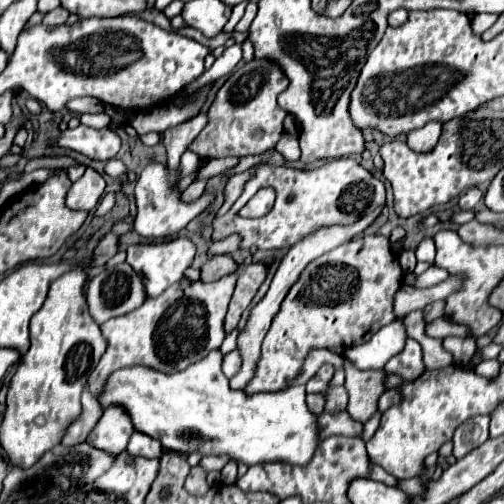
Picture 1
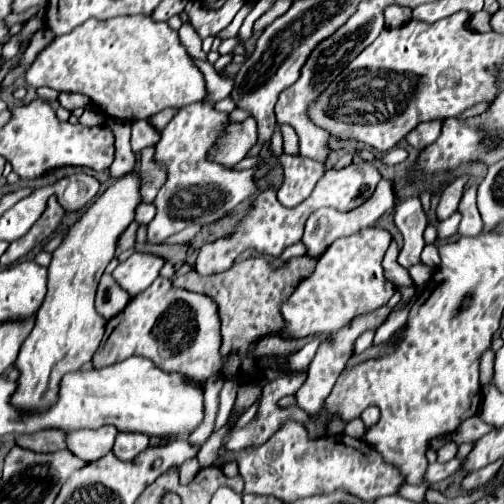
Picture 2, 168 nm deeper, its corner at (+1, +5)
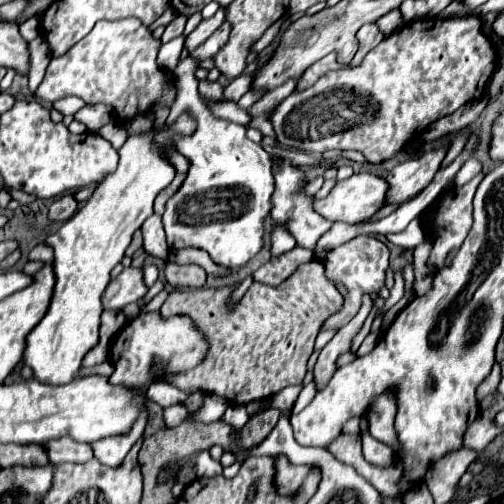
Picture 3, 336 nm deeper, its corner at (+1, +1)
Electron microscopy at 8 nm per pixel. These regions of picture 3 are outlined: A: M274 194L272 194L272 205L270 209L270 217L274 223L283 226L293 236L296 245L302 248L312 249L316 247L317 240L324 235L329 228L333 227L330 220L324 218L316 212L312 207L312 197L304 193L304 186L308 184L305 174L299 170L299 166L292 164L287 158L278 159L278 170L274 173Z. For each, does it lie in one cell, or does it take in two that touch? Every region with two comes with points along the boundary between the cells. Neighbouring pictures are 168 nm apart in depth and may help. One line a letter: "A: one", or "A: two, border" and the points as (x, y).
A: one

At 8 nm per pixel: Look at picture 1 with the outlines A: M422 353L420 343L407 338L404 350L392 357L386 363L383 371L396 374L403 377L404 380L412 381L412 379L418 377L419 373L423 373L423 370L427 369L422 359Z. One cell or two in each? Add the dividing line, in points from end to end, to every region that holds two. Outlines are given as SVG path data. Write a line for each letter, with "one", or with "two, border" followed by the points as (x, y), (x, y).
A: one

